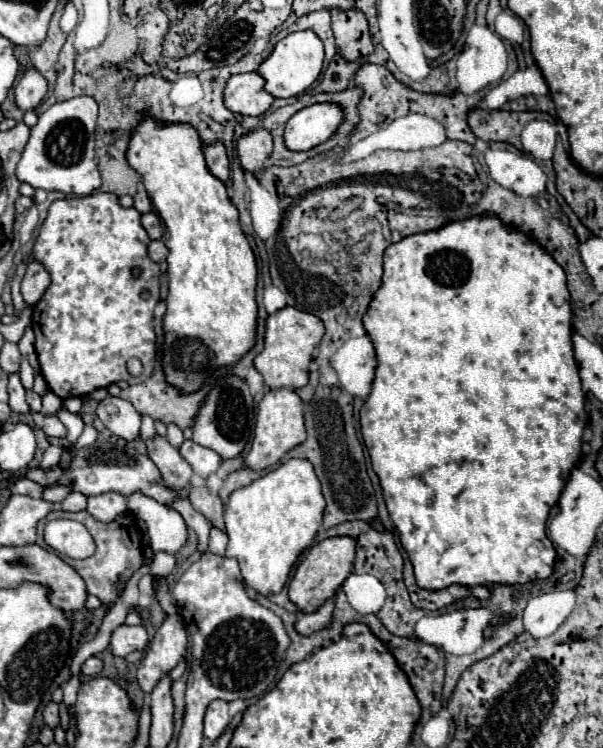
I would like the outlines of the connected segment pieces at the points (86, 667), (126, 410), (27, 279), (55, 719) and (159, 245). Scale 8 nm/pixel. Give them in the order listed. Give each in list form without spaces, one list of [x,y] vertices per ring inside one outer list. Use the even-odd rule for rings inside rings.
[[[90,657],[90,659],[86,659],[86,663],[82,665],[82,673],[84,675],[98,675],[100,671],[102,671],[102,659],[98,659],[98,657]]]
[[[120,397],[104,399],[98,405],[96,415],[106,425],[106,429],[110,429],[116,437],[122,437],[126,441],[134,441],[140,433],[138,411],[134,409],[134,405],[130,405],[128,401],[122,401]],[[110,409],[114,409],[114,413],[110,413]]]
[[[32,261],[22,279],[20,291],[22,291],[24,301],[28,305],[36,305],[48,285],[50,285],[50,275],[46,273],[46,269],[42,269],[42,265],[38,265],[38,261]]]
[[[48,703],[44,709],[44,721],[50,729],[60,727],[60,715],[58,715],[58,705],[56,703]]]
[[[152,241],[152,243],[148,245],[148,255],[150,255],[152,261],[162,263],[162,261],[166,261],[166,257],[168,257],[168,247],[164,245],[164,241]]]

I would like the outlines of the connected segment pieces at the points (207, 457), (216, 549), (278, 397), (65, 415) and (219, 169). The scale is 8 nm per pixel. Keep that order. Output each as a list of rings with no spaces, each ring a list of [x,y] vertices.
[[[184,441],[180,447],[180,455],[190,463],[194,473],[198,473],[202,479],[208,479],[208,475],[216,473],[216,469],[222,463],[218,453],[214,453],[212,449],[206,449],[202,445],[196,445],[194,441]]]
[[[212,527],[212,531],[210,531],[210,551],[212,551],[214,555],[224,555],[224,551],[226,551],[226,543],[228,543],[226,533],[220,531],[220,529],[214,529],[214,527]]]
[[[272,389],[264,395],[264,399],[258,405],[256,415],[256,429],[254,429],[254,441],[252,449],[246,457],[246,467],[250,469],[264,469],[280,461],[290,449],[306,441],[306,427],[304,427],[304,411],[302,411],[302,399],[294,389]]]
[[[60,409],[58,413],[58,419],[66,425],[66,429],[68,429],[68,433],[66,433],[66,439],[70,441],[70,443],[74,443],[78,437],[80,437],[80,433],[82,433],[82,419],[80,419],[80,415],[74,415],[74,413],[70,413],[70,411],[66,411],[66,409]]]
[[[208,145],[208,147],[204,147],[204,157],[206,157],[208,171],[210,171],[216,179],[228,181],[228,177],[230,177],[230,167],[228,167],[228,157],[226,157],[224,145]]]

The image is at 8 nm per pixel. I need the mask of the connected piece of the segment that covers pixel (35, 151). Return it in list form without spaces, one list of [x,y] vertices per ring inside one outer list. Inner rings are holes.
[[[74,97],[52,105],[30,129],[28,145],[16,167],[16,177],[34,189],[60,191],[66,195],[90,195],[100,187],[100,173],[94,159],[94,127],[98,105],[92,97]]]

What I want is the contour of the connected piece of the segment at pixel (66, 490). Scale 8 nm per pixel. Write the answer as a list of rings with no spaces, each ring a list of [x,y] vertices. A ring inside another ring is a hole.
[[[56,485],[56,487],[44,491],[44,499],[46,499],[46,501],[54,501],[54,503],[58,505],[58,503],[64,501],[70,493],[72,493],[72,485]]]

